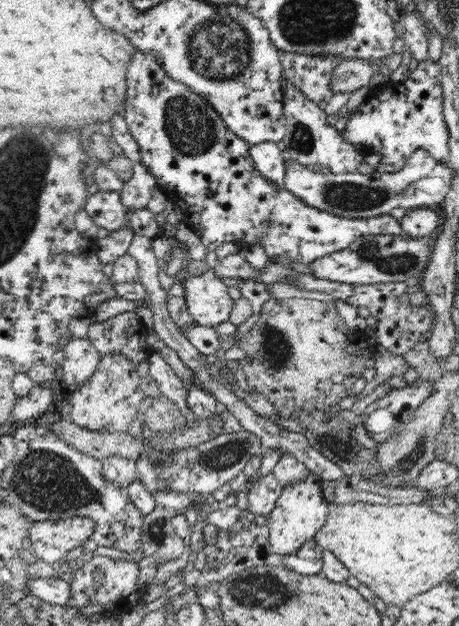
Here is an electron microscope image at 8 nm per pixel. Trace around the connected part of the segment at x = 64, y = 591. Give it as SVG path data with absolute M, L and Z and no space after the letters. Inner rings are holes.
M56 577L29 579L22 594L30 594L51 605L70 604L74 600L73 584Z

